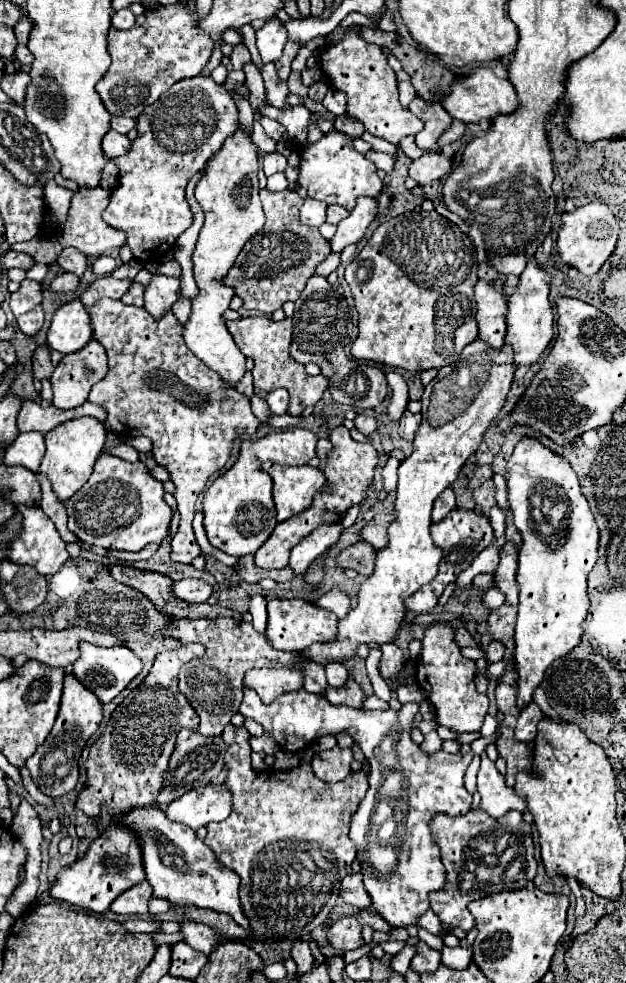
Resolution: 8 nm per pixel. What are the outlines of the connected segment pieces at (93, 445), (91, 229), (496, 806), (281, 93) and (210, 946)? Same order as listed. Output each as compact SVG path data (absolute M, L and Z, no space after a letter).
M90 416L68 420L46 434L46 456L40 464L40 474L52 482L54 494L62 502L72 498L72 494L76 494L88 482L94 462L100 450L104 448L104 442L106 442L104 426L96 418L90 418Z
M96 186L96 188L80 188L72 200L70 200L70 210L68 210L68 218L60 224L58 230L58 242L62 246L74 246L78 248L82 254L86 256L100 256L112 248L120 248L126 244L126 236L120 230L114 230L112 226L108 226L102 220L102 212L108 206L108 198L110 192Z
M482 754L482 766L478 772L478 792L482 796L482 808L492 818L500 818L510 810L528 810L526 798L520 798L512 788L504 784L504 776L496 770L494 762L486 754Z
M264 64L260 68L262 72L262 78L264 78L264 86L266 86L266 94L268 94L268 104L270 106L276 106L276 108L290 108L288 104L288 84L278 80L278 74L276 74L276 68L274 64Z
M182 922L182 932L184 932L184 938L186 938L186 944L190 944L194 950L202 952L202 954L210 954L218 944L224 942L224 938L214 932L210 926L206 924L198 924L198 922Z

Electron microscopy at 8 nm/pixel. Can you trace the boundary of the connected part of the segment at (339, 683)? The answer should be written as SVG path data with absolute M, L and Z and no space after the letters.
M328 664L326 676L328 676L328 684L332 688L344 688L348 682L348 672L342 664Z

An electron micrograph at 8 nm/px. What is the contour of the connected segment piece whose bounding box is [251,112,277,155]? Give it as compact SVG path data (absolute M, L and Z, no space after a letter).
M256 112L254 114L253 131L251 138L253 142L258 146L258 153L262 155L263 153L271 153L276 151L277 142L266 135L266 133L256 133L256 127L261 129L260 125L260 114Z

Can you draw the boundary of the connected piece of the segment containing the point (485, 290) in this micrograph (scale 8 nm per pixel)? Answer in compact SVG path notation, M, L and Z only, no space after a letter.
M478 280L474 286L476 302L478 302L478 328L480 340L490 344L492 348L500 348L506 336L506 314L508 314L508 298L504 294L504 280Z

